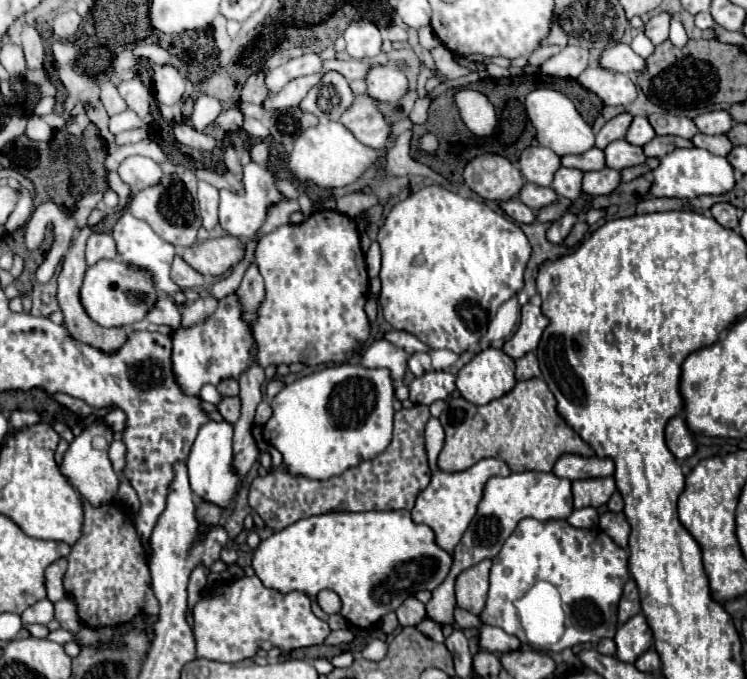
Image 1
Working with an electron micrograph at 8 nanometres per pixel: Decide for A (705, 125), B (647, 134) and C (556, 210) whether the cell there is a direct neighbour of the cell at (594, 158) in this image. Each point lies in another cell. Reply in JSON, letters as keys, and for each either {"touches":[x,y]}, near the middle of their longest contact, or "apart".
{"A":"apart","B":"apart","C":"apart"}

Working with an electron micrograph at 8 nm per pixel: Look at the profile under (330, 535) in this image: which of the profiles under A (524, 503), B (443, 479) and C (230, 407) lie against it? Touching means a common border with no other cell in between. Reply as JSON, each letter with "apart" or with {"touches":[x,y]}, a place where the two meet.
{"A":{"touches":[446,575]},"B":{"touches":[432,532]},"C":"apart"}

